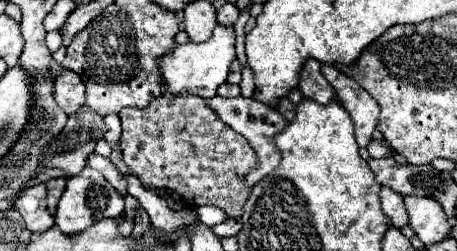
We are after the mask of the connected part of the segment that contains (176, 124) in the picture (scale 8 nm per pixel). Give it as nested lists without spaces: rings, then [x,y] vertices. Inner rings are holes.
[[[160,95],[146,109],[126,107],[122,119],[122,157],[144,185],[172,189],[194,207],[216,205],[228,217],[240,217],[250,195],[244,177],[256,167],[254,149],[220,121],[206,99],[196,95]]]

